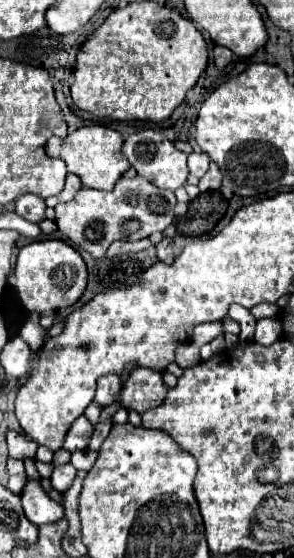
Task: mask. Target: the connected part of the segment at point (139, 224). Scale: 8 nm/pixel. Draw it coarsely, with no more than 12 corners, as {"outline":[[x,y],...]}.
{"outline":[[141,176],[57,204],[65,240],[101,260],[115,240],[163,232],[171,190]]}

